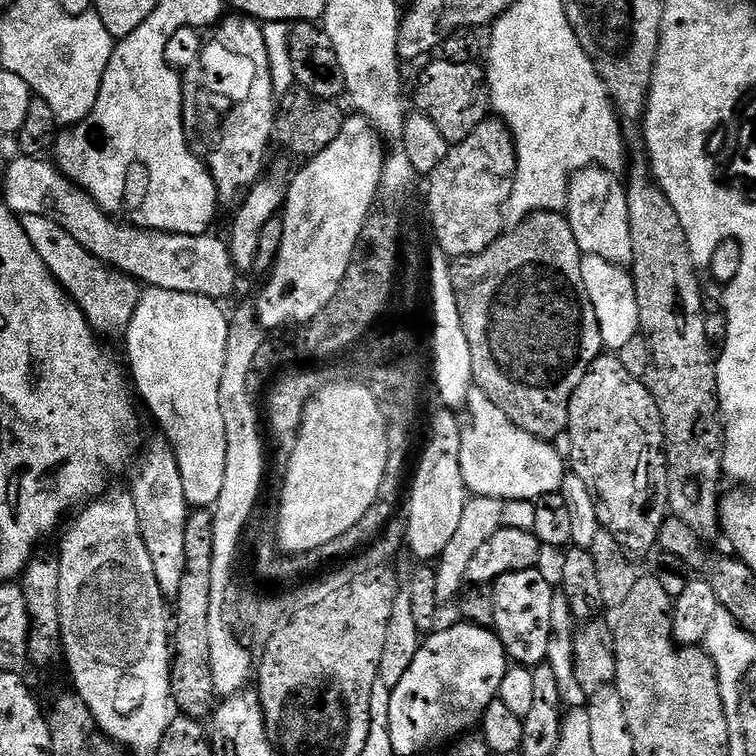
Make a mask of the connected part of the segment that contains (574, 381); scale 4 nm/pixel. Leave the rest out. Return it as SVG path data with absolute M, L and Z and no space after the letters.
M533 212L525 216L515 226L509 227L486 250L476 256L457 256L451 263L451 281L454 282L455 297L458 298L459 316L464 320L464 333L470 342L473 354L473 374L478 378L478 388L487 394L502 411L512 419L513 423L532 435L553 438L568 427L568 407L574 390L578 390L578 382L588 373L588 367L605 351L602 330L598 318L594 314L594 306L590 302L590 294L586 294L586 286L582 282L582 262L578 242L574 238L574 230L568 225L567 215L559 213Z

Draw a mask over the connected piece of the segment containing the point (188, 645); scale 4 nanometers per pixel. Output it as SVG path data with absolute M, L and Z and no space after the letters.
M192 510L189 511L188 521L186 522L186 570L182 577L182 586L179 596L174 603L174 655L172 657L172 701L176 704L176 712L194 718L195 720L204 722L213 715L218 705L218 689L214 682L214 674L212 673L212 655L210 654L210 570L214 562L214 516L208 510Z

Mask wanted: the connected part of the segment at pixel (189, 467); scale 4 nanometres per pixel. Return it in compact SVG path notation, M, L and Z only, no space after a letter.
M147 287L141 293L140 299L137 300L134 317L124 329L124 335L126 335L126 354L130 364L130 366L128 365L128 370L131 383L133 384L135 393L137 390L151 414L160 424L163 430L161 433L173 448L182 474L184 494L186 494L188 504L194 508L213 507L217 500L219 500L223 482L226 479L226 425L225 419L222 418L221 407L218 404L218 394L223 378L223 366L226 364L228 323L230 316L228 312L224 313L223 310L219 308L220 306L217 301L210 299L208 296L196 295L186 291L162 290L161 287Z

